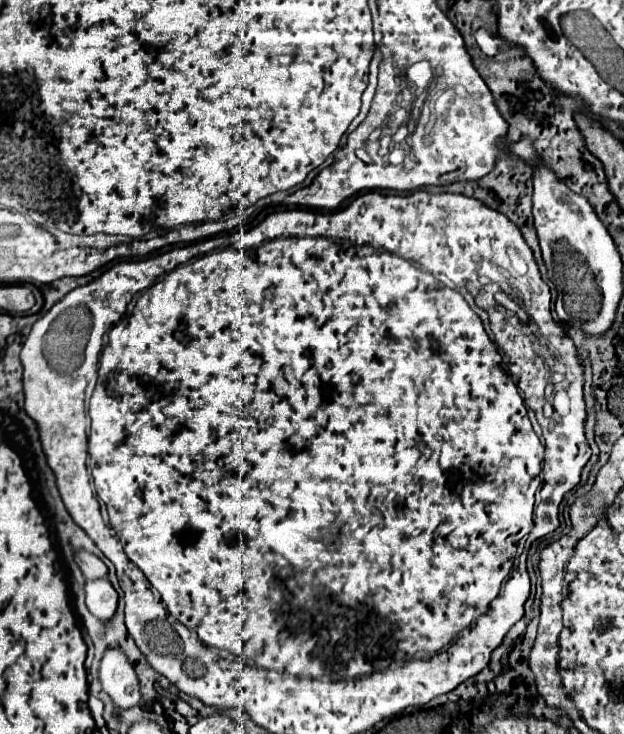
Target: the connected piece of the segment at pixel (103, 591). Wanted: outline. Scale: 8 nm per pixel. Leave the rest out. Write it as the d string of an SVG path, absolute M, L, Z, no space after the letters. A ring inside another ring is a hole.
M108 578L102 580L86 580L86 606L88 610L100 618L100 620L110 620L116 612L118 606L118 594L112 588Z

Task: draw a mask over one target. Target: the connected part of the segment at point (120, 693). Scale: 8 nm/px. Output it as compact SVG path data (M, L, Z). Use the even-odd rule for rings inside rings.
M108 648L100 662L100 682L120 710L138 706L140 688L138 678L126 654L118 648Z

